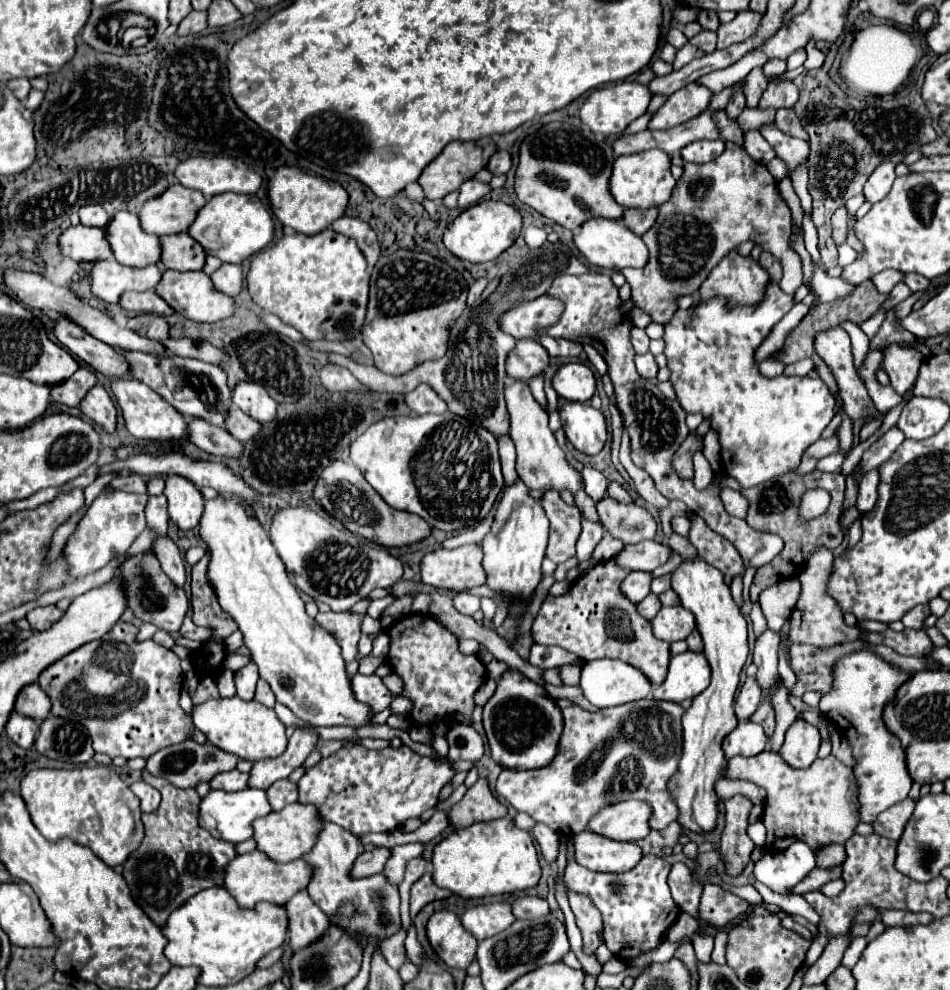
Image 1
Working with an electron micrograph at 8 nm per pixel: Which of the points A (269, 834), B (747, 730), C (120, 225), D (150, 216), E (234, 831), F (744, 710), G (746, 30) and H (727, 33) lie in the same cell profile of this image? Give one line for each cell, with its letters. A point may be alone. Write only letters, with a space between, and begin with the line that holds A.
A
B
C
D
E
F
G H

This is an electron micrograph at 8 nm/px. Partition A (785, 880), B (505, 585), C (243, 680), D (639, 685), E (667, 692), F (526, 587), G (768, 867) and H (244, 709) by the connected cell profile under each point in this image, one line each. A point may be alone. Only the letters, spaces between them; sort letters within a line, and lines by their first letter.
A G
B F
C
D
E
H

